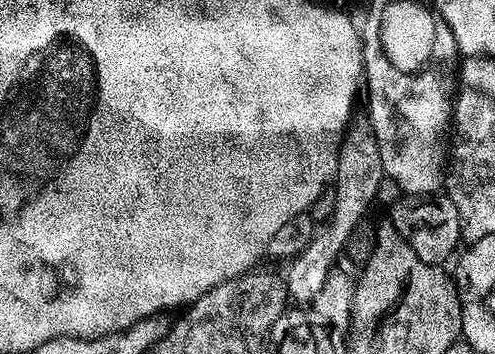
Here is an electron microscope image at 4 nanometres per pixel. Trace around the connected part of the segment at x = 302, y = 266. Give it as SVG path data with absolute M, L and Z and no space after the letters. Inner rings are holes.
M364 116L354 118L347 123L336 148L336 176L331 187L334 194L333 214L329 220L313 229L310 244L301 254L291 259L292 267L289 268L288 274L286 273L289 295L295 301L297 298L300 301L297 303L300 304L313 301L329 271L339 263L336 261L344 254L344 245L350 232L360 222L365 221L367 214L364 213L374 206L380 181L385 177L378 144L375 142L375 134L369 119Z

